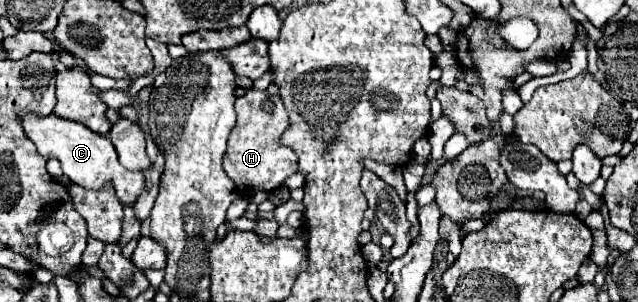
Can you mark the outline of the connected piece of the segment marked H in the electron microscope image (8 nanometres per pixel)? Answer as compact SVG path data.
M249 89L243 97L235 101L237 125L229 133L227 153L223 157L223 167L227 177L237 185L243 197L253 191L273 191L283 185L287 177L297 173L297 155L293 149L281 143L285 127L289 127L287 111L279 95L267 95L267 91Z

